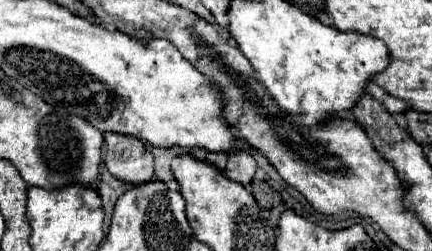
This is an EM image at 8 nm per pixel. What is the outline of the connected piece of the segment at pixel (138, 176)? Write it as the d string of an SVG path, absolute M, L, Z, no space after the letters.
M105 133L107 153L103 163L121 181L127 183L145 183L153 179L153 155L145 145L129 135Z

